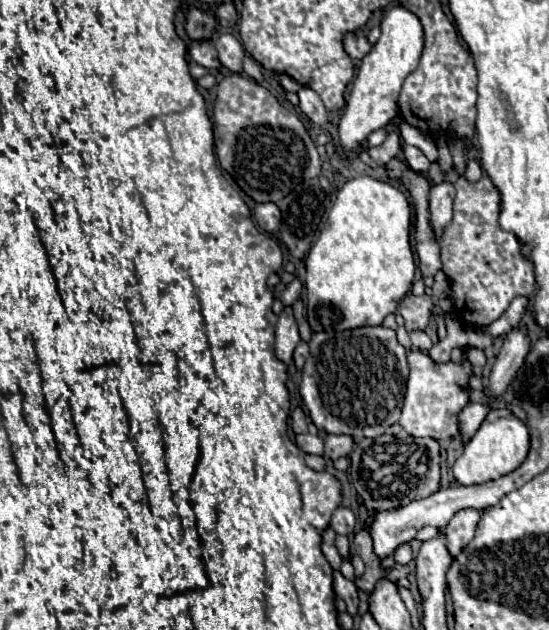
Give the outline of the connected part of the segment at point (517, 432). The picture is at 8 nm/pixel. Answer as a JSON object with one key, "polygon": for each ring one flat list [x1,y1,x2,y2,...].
{"polygon":[[509,409,489,411,477,433,465,445,461,457,453,465,453,477,459,485,477,485,491,479,499,479,515,471,527,457,529,451,529,429]]}

